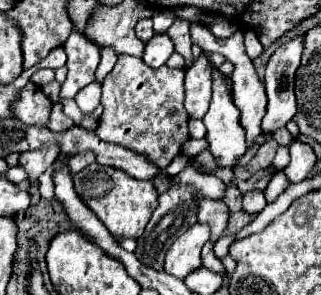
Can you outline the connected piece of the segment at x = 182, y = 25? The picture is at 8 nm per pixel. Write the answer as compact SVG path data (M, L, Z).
M176 18L176 22L174 22L172 28L168 30L168 36L172 38L172 42L174 42L174 46L176 46L176 52L178 52L180 56L184 56L184 60L186 60L184 70L188 70L188 68L194 64L194 56L192 56L192 50L190 50L192 42L190 42L190 32L188 32L188 28L190 28L190 22L188 22L188 20Z

